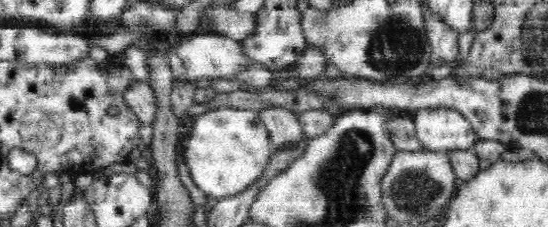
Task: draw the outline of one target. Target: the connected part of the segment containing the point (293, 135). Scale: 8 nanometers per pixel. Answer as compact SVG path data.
M267 107L259 113L259 118L268 131L268 140L273 150L288 145L294 146L305 136L297 117L296 113L283 107Z

